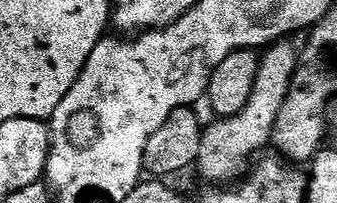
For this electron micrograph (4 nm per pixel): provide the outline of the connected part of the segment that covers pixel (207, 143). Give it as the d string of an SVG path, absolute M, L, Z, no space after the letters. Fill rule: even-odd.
M282 39L268 46L260 54L261 66L258 69L256 66L243 111L239 111L234 117L214 120L214 125L207 126L205 133L203 129L200 134L195 169L197 165L198 171L207 180L214 181L214 186L221 187L244 178L250 172L251 162L258 156L256 153L264 145L268 146L272 142L275 119L279 115L279 107L283 107L283 99L287 99L287 91L293 82L293 72L299 56L298 50L296 48L293 50L289 43L288 40ZM236 177L241 178L236 179Z

